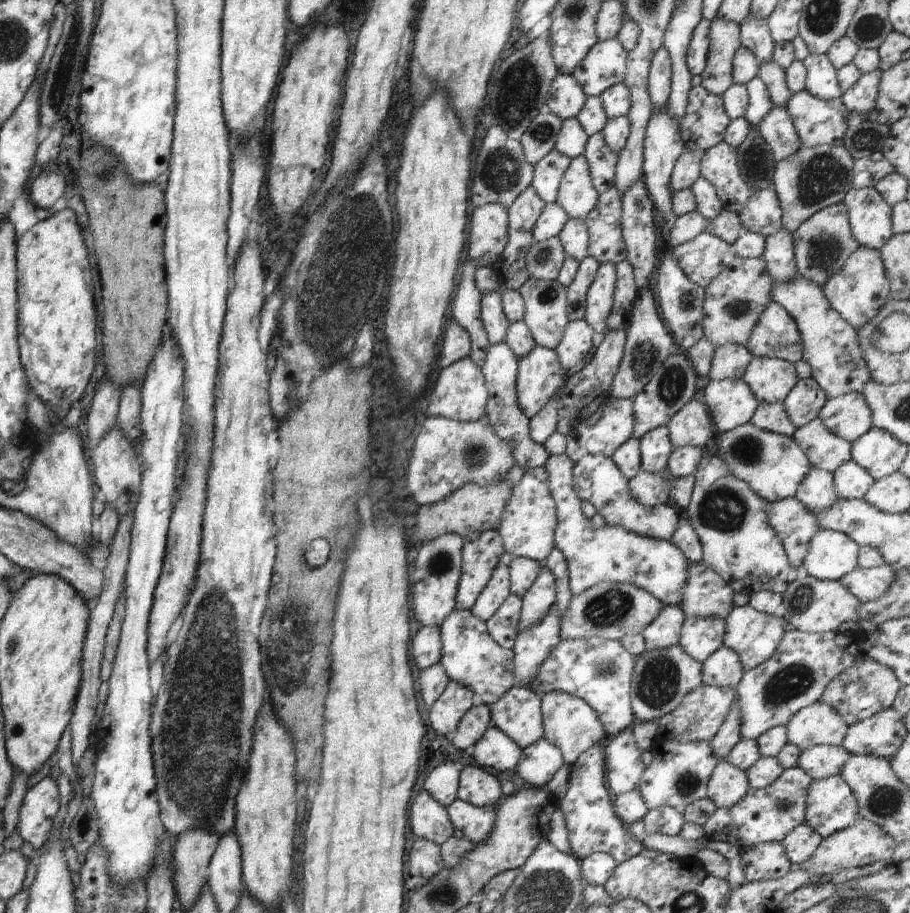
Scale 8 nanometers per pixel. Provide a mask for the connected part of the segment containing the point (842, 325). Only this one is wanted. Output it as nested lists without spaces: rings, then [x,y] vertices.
[[[797,275],[792,280],[786,280],[786,282],[774,282],[772,301],[778,302],[794,320],[796,320],[796,326],[800,330],[800,336],[802,336],[802,344],[804,344],[802,352],[802,361],[806,364],[810,364],[811,378],[823,389],[826,394],[826,399],[831,400],[838,396],[849,394],[850,392],[862,393],[864,384],[871,378],[868,366],[864,358],[862,358],[862,350],[860,344],[858,344],[857,329],[854,326],[850,326],[848,322],[828,302],[828,298],[824,296],[822,292],[823,286],[814,284],[812,280],[808,280],[804,276]]]

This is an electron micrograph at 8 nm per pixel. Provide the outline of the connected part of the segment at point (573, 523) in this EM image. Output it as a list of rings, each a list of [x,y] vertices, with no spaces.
[[[566,454],[550,455],[544,466],[556,508],[554,543],[564,554],[571,594],[582,594],[600,582],[627,583],[650,592],[663,604],[681,607],[689,564],[684,554],[670,540],[640,536],[622,526],[602,524],[600,528],[594,528],[590,518],[586,518],[582,500],[572,485],[573,466]]]

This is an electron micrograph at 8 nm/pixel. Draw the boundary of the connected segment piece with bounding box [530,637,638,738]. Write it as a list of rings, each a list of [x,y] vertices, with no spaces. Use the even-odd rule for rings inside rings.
[[[602,637],[566,640],[558,644],[542,662],[538,674],[534,674],[534,680],[530,682],[530,689],[538,694],[564,691],[584,700],[596,716],[600,716],[606,735],[612,738],[634,724],[631,680],[637,660],[626,652],[619,641]]]

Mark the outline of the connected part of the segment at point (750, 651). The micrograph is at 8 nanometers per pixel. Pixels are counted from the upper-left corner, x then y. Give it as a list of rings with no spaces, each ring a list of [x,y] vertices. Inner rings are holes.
[[[749,603],[744,606],[734,606],[728,614],[728,618],[725,619],[723,645],[736,652],[740,664],[746,672],[760,664],[764,664],[766,660],[770,660],[784,637],[785,625],[786,621],[779,613],[770,615],[759,612],[754,610]]]

